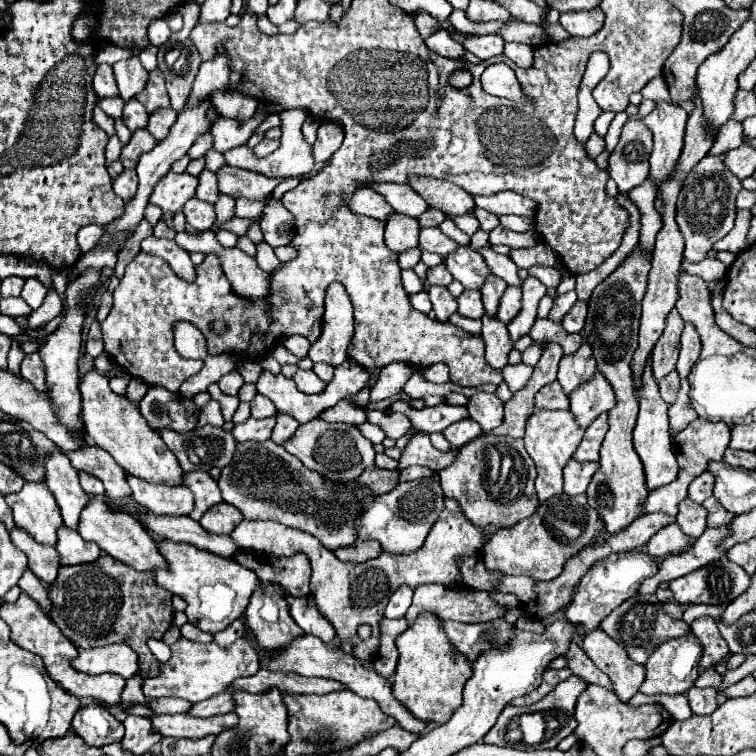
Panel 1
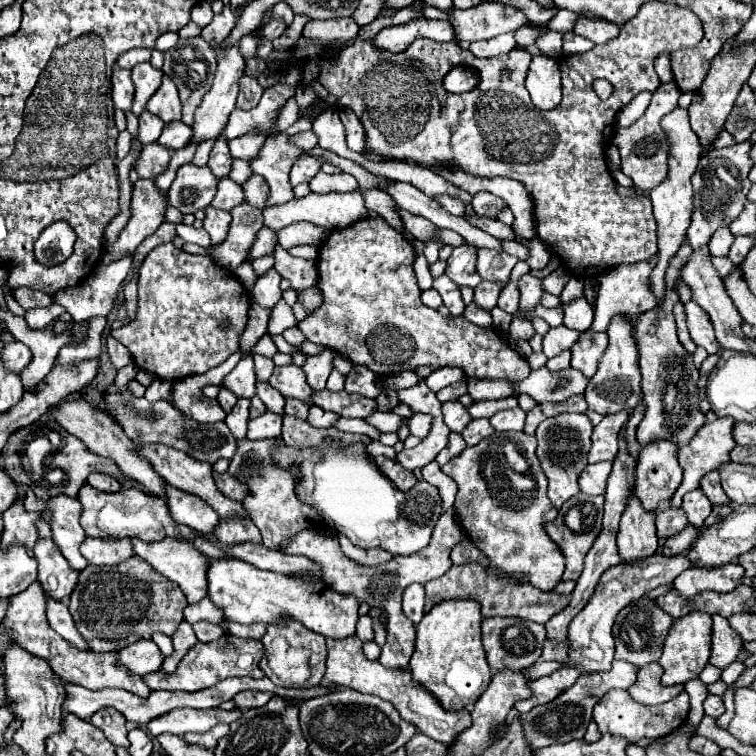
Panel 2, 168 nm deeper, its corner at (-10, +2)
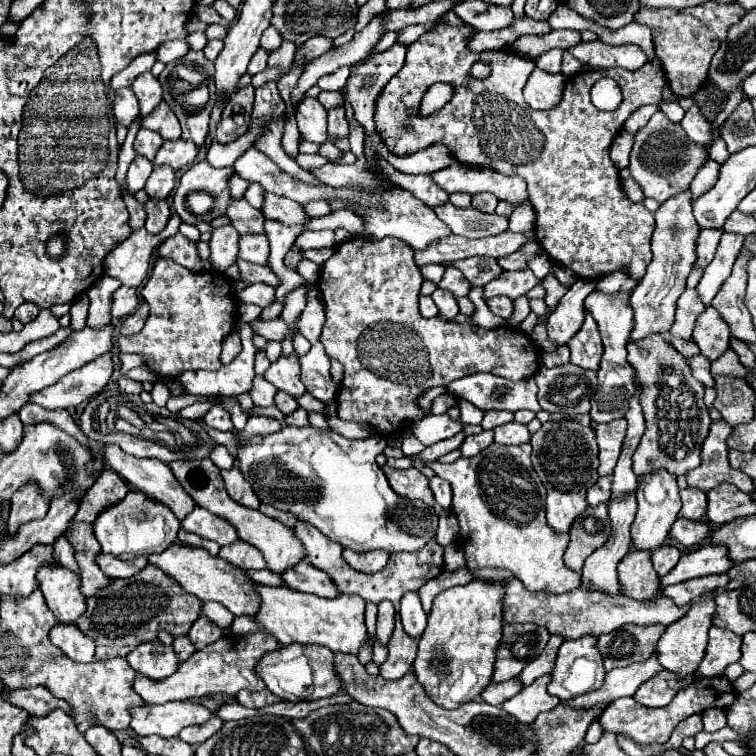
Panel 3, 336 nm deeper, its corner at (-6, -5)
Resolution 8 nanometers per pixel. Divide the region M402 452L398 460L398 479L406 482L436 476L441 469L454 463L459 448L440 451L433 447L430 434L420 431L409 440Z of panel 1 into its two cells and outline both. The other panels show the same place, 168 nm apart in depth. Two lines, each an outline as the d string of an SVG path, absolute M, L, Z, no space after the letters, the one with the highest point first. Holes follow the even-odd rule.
M420 431L418 435L409 440L402 452L398 460L398 470L411 466L422 466L438 474L441 469L446 469L454 463L459 448L440 451L433 447L430 434Z
M411 466L405 469L399 470L399 482L412 481L417 479L422 479L425 477L434 477L437 474L429 470L427 467L422 466Z

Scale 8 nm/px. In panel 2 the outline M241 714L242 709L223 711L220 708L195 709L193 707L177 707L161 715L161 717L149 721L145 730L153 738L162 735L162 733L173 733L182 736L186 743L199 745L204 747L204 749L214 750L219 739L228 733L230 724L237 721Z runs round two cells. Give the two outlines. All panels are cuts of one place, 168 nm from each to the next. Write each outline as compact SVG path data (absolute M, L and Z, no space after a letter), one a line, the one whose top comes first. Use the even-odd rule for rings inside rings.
M177 707L157 717L146 725L146 732L153 738L162 733L173 733L183 736L189 732L205 733L218 724L231 724L239 719L242 709L223 711L220 708L195 709L193 707Z
M218 724L208 731L205 731L205 733L189 732L182 737L186 743L199 745L204 747L204 749L214 750L219 739L228 733L229 728L230 724Z

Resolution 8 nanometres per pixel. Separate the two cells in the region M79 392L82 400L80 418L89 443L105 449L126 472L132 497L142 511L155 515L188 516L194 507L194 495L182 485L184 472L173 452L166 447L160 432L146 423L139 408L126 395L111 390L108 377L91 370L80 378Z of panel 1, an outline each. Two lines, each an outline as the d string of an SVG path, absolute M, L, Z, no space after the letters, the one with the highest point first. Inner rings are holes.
M96 370L85 373L80 378L79 392L82 400L80 418L89 443L108 451L126 474L153 484L182 485L184 472L173 452L166 447L160 432L149 427L139 408L126 395L111 390L106 375Z
M126 474L132 497L142 511L155 515L188 516L194 507L194 495L183 485L149 483L139 477Z

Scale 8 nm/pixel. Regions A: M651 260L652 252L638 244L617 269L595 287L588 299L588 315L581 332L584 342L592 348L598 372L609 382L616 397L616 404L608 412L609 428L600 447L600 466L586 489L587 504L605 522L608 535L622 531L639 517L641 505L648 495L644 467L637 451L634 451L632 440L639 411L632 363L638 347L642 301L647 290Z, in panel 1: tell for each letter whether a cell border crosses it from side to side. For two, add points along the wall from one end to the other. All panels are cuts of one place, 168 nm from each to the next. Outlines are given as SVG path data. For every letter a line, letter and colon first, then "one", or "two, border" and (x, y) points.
A: one

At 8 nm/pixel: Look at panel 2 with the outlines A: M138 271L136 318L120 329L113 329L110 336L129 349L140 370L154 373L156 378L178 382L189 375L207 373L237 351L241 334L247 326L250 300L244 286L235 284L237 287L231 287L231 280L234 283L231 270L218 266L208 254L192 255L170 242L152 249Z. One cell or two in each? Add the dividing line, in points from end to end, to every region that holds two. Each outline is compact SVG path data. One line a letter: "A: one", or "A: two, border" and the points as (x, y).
A: one

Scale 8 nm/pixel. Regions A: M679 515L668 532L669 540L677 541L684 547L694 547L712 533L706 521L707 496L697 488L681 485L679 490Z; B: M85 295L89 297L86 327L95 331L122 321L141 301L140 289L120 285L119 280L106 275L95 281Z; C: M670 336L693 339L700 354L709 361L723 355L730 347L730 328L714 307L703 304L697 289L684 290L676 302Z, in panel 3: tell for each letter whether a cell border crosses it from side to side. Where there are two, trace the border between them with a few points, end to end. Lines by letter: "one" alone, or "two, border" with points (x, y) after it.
A: two, border (678, 517), (685, 517), (695, 521), (704, 520)
B: two, border (119, 284), (110, 295), (109, 312), (113, 322)
C: two, border (706, 305), (694, 321), (691, 333), (692, 338)

